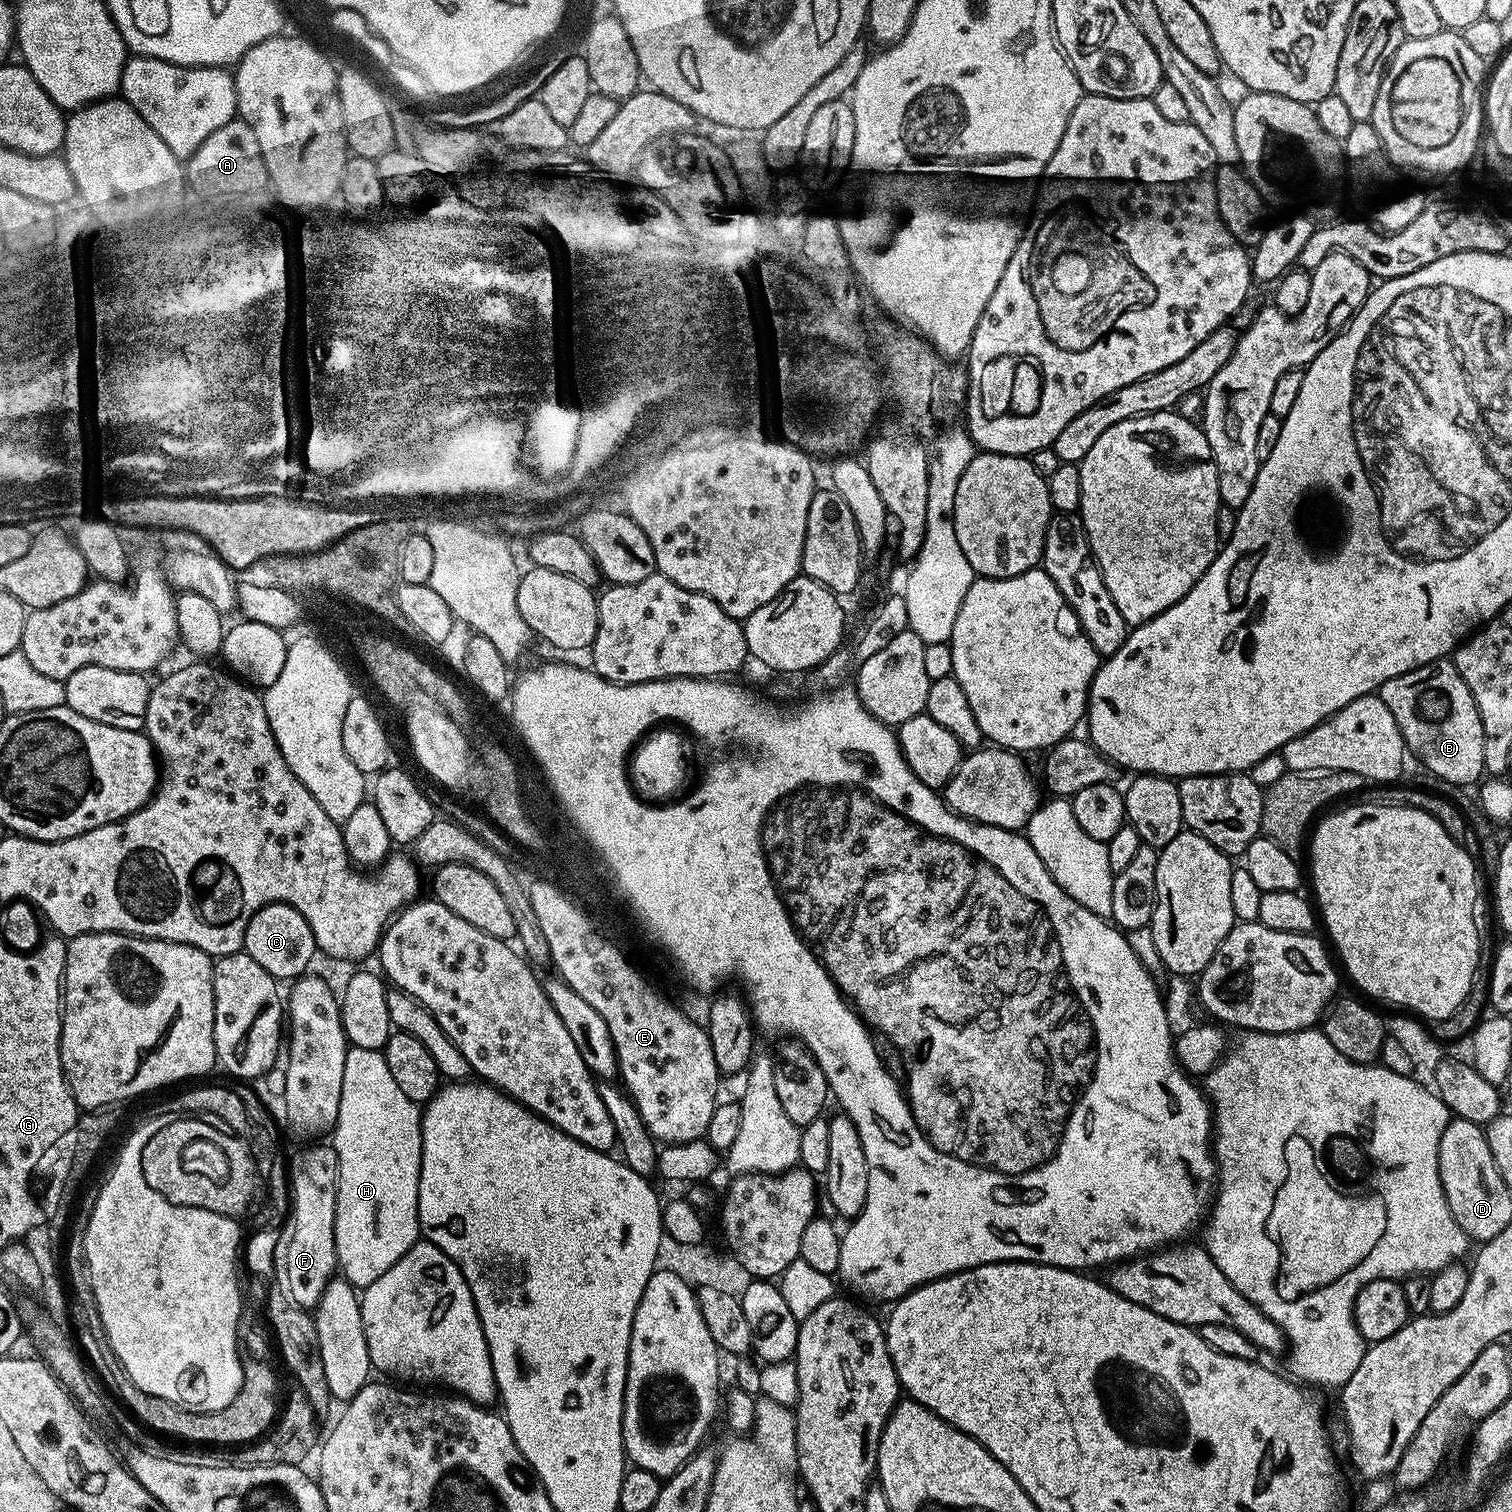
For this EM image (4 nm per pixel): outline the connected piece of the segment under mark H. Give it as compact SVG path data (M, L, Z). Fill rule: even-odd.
M349 1047L346 1066L342 1070L342 1094L334 1129L334 1147L338 1154L340 1173L336 1183L334 1214L334 1246L336 1263L343 1279L363 1290L378 1282L402 1254L410 1251L421 1239L418 1218L418 1178L422 1166L421 1105L414 1103L394 1082L383 1051Z

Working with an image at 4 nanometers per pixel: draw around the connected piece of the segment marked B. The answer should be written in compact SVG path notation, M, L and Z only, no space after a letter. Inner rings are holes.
M1451 659L1435 660L1398 678L1390 678L1378 694L1382 702L1390 706L1390 714L1394 714L1394 722L1398 722L1407 751L1416 755L1437 781L1471 786L1485 775L1482 718L1468 683L1458 674Z

